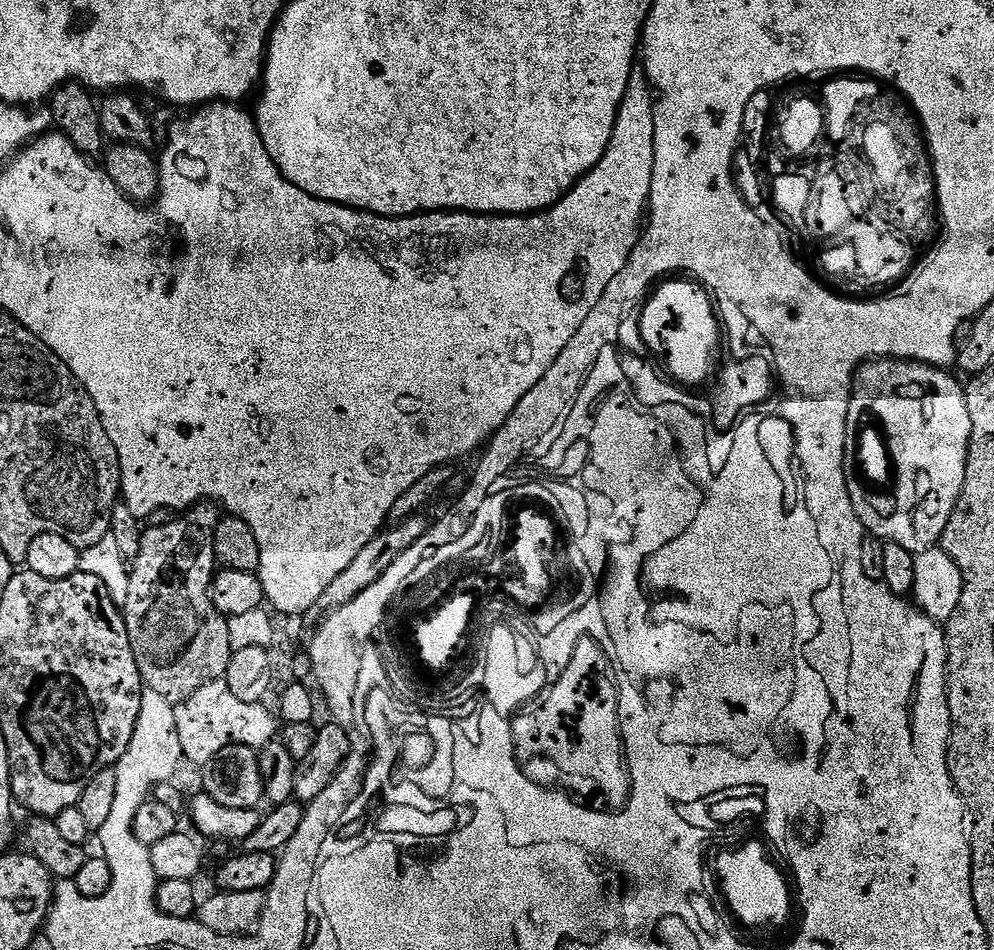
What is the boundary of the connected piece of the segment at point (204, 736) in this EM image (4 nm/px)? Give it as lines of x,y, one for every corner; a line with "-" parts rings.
226,678
215,679
202,686
190,698
174,706
175,729
178,730
179,745
185,759
203,766
228,745
246,745
257,750
264,748
280,730
275,713
265,706
262,702
243,703
236,698

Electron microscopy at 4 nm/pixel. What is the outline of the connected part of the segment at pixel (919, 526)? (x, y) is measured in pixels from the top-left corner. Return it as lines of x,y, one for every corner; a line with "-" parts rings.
873,358
860,365
852,377
852,397
850,398
850,410
846,422
846,450
844,451
844,469
846,470
846,486
850,490
850,502
854,502
854,510
862,522
865,533
869,537
877,536
883,543
897,543
903,549
913,554
926,551
927,548
935,548
939,545
940,536
946,530
946,522
950,522
954,506
962,494
962,486
966,482
966,462
968,461
968,447
970,446
970,434
972,423
970,422
970,410
966,406
966,391
963,383
959,384
951,375
951,371
934,368
931,364
917,364
911,360
891,358

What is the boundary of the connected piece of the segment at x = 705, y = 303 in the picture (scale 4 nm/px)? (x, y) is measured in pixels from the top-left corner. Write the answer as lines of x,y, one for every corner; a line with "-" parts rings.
668,282
653,284
652,304
646,316
642,316
638,322
638,338
654,340
652,346
662,352
666,360
666,368
672,368
682,380
698,382
700,378
706,376
710,346
714,346
714,338
716,338
716,328
712,320
712,299
703,291
684,292
680,284
664,283

